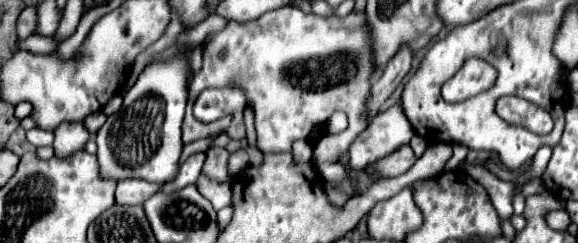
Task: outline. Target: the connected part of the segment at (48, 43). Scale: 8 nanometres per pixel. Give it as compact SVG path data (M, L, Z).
M32 35L28 39L20 39L18 45L20 49L28 49L28 51L34 51L34 53L52 53L62 41L54 39L54 37L42 37L42 35Z

